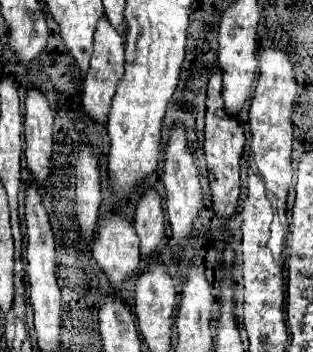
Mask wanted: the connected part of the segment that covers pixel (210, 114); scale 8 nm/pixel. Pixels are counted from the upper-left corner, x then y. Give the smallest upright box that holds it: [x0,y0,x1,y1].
[205,65,245,217]

